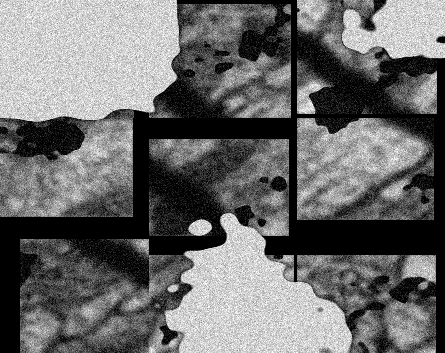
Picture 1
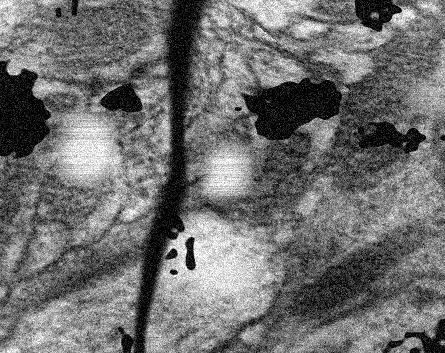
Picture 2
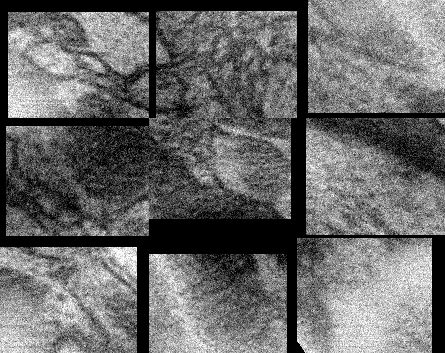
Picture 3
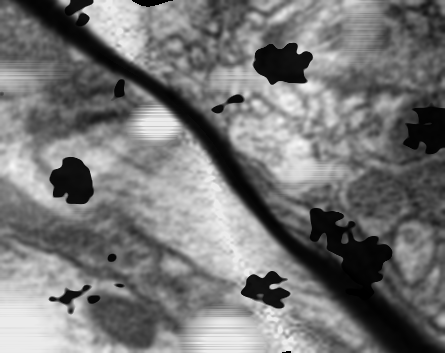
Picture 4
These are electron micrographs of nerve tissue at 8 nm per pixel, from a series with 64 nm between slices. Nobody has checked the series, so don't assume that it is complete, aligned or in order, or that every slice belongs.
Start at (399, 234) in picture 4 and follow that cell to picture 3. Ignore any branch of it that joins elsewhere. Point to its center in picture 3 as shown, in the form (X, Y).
(286, 206)

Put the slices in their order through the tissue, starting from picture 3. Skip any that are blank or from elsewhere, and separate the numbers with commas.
3, 2, 1, 4

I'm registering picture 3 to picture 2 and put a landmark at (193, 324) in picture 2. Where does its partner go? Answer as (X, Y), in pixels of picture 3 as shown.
(398, 338)

